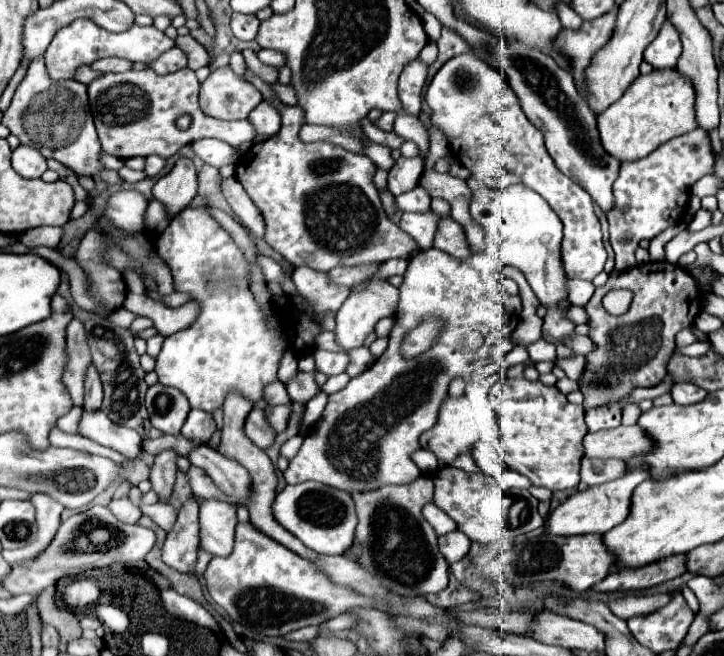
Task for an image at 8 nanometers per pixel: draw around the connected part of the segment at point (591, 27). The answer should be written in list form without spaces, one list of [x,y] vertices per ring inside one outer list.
[[[605,14],[603,18],[597,18],[595,22],[583,22],[581,30],[561,30],[559,40],[555,48],[573,60],[573,78],[579,82],[579,74],[583,74],[583,66],[591,60],[591,54],[603,46],[607,40],[607,34],[611,34],[611,26],[615,22],[615,16]]]

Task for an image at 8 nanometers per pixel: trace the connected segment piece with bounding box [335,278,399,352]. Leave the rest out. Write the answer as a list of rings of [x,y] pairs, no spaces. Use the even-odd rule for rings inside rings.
[[[373,278],[367,280],[363,290],[351,292],[349,298],[345,300],[345,304],[341,306],[341,310],[337,312],[335,320],[337,320],[337,328],[335,328],[335,338],[341,344],[341,348],[347,352],[351,348],[357,348],[363,344],[365,336],[369,332],[373,332],[375,324],[383,318],[383,316],[393,316],[397,310],[397,288],[391,286],[387,280],[383,278]]]

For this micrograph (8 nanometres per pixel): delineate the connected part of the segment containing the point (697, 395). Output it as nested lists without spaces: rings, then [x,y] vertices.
[[[683,382],[683,384],[675,384],[675,386],[671,388],[671,396],[673,396],[675,404],[687,406],[687,404],[697,404],[697,402],[701,402],[701,400],[707,396],[707,390],[695,386],[695,384],[691,384],[691,382]]]

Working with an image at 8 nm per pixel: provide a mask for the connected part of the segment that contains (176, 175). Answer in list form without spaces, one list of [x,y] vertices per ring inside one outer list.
[[[179,158],[169,174],[153,186],[153,198],[163,202],[171,214],[179,214],[197,194],[197,170],[191,158]]]

